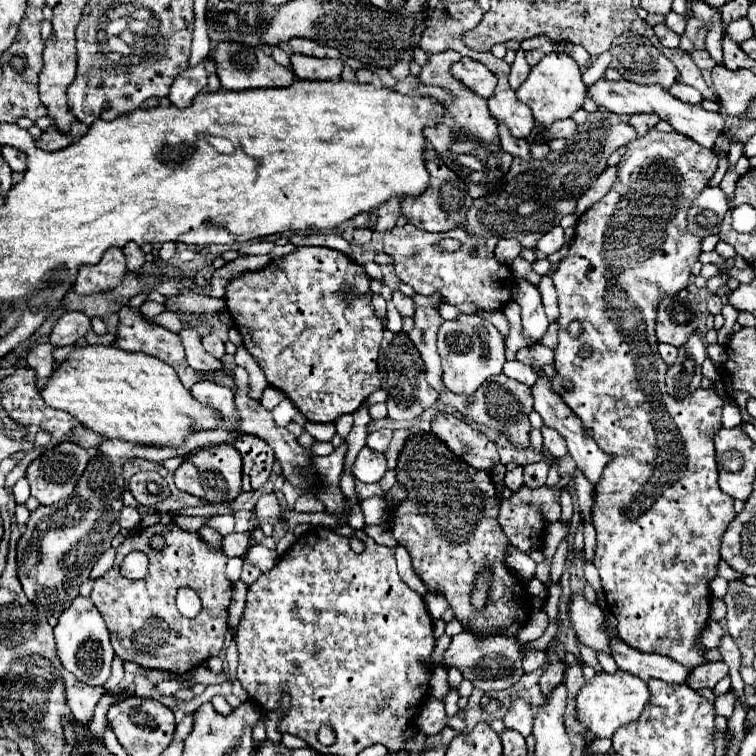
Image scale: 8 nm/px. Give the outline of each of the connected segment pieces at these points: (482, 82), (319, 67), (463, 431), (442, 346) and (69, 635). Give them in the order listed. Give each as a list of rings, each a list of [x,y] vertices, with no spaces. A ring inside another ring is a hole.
[[[462,57],[460,63],[452,65],[452,75],[470,91],[488,99],[496,87],[496,77],[478,61],[470,57]]]
[[[292,53],[290,61],[296,79],[306,81],[336,81],[344,69],[342,59],[318,59]]]
[[[438,413],[432,421],[432,435],[474,469],[490,471],[500,461],[496,443],[456,415]]]
[[[458,315],[456,319],[452,321],[444,321],[438,329],[438,353],[440,353],[440,359],[442,359],[442,381],[444,385],[454,391],[454,393],[460,393],[460,395],[472,395],[488,377],[492,375],[498,375],[502,373],[502,365],[504,365],[504,339],[502,335],[496,331],[496,327],[478,317],[478,315]]]
[[[76,597],[72,605],[64,609],[64,613],[58,617],[58,625],[54,627],[54,639],[56,639],[56,653],[64,669],[76,675],[76,679],[84,685],[106,687],[106,681],[110,677],[110,663],[114,659],[114,649],[110,645],[106,623],[90,599]]]

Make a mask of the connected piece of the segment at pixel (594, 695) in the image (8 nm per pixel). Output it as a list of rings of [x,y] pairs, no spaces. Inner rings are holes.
[[[620,669],[616,673],[600,671],[580,689],[578,701],[576,701],[578,703],[576,715],[578,715],[578,721],[586,729],[590,729],[596,737],[612,737],[618,727],[632,723],[640,717],[648,699],[650,699],[648,685],[640,677],[620,671]]]

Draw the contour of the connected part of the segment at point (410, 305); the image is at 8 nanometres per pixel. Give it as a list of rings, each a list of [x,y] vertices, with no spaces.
[[[392,291],[392,301],[394,301],[394,305],[396,305],[400,315],[410,317],[414,313],[414,301],[408,295],[404,295],[400,291]]]

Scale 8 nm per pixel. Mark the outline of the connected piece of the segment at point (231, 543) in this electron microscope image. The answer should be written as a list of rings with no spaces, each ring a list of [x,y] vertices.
[[[230,533],[222,539],[222,549],[228,557],[242,557],[246,553],[248,533]]]

